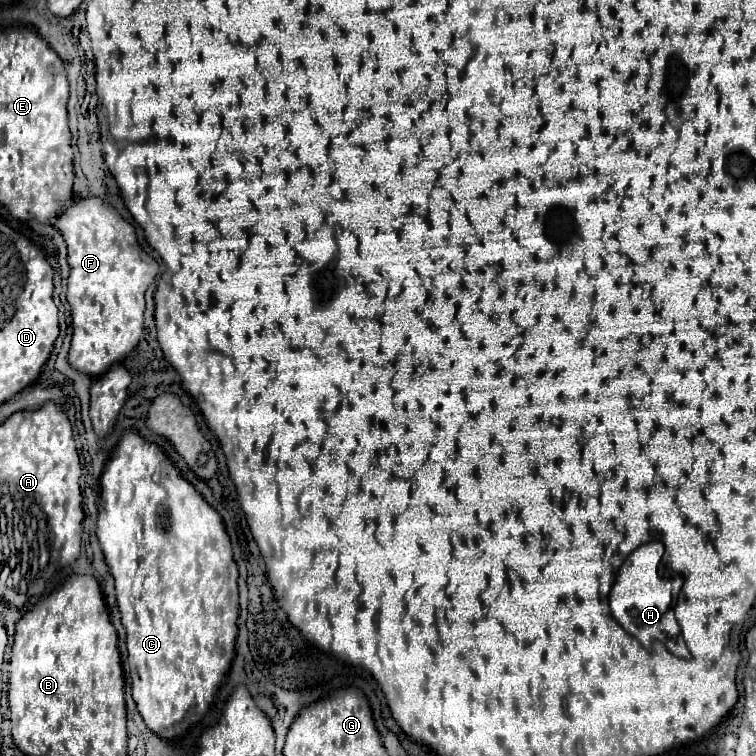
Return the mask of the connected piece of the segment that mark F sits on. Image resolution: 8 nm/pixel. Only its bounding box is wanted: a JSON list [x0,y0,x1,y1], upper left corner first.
[54,196,158,376]

